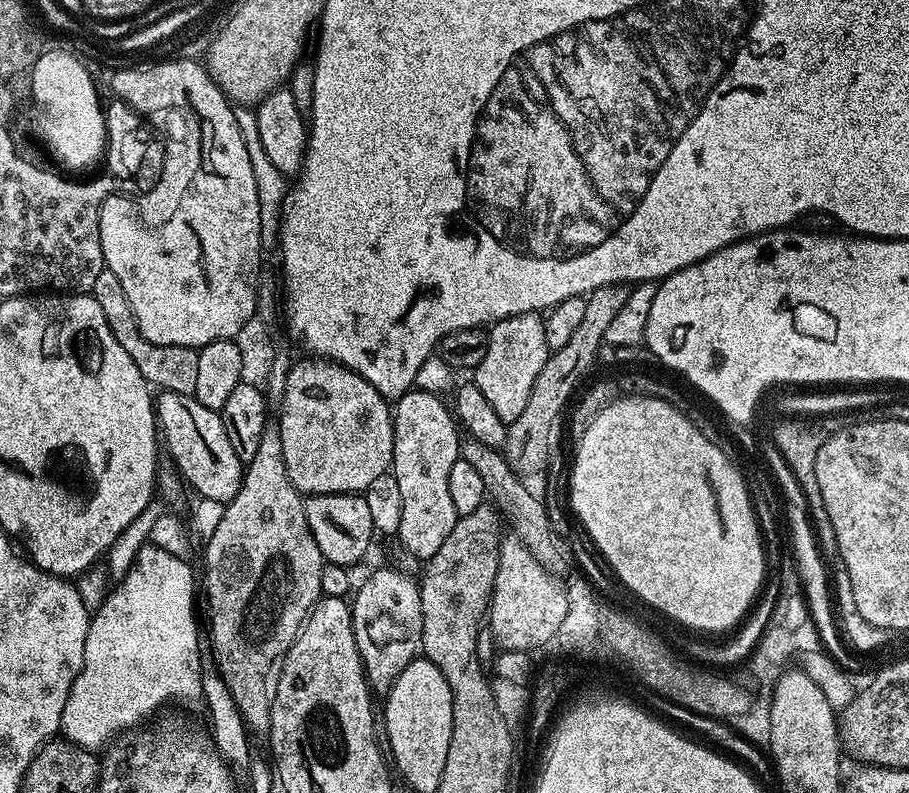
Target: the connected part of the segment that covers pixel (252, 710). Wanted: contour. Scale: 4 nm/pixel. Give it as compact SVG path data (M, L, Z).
M268 415L264 422L264 429L258 438L258 451L254 453L254 458L246 461L246 467L243 469L241 478L241 489L238 494L228 503L224 504L224 513L222 520L215 527L214 534L206 539L204 544L204 582L202 578L202 588L208 591L208 634L212 638L212 648L210 654L216 659L216 671L220 673L221 678L226 682L226 686L230 686L230 694L234 694L234 702L238 706L238 710L244 715L245 725L249 729L260 730L267 729L270 722L270 714L272 713L272 692L268 680L268 671L283 657L288 647L296 640L297 634L304 627L304 621L311 614L313 606L317 600L321 599L320 582L322 580L322 570L326 563L323 554L318 550L318 542L314 542L314 534L310 530L310 526L306 522L306 510L304 509L304 496L290 482L288 471L286 470L286 462L282 458L282 434L280 433L280 422L275 415Z

